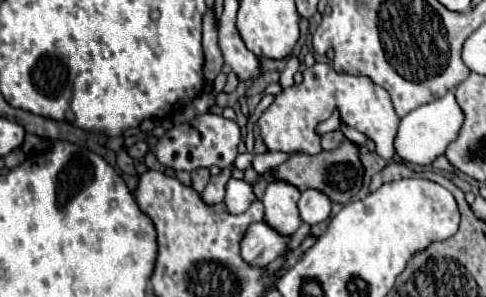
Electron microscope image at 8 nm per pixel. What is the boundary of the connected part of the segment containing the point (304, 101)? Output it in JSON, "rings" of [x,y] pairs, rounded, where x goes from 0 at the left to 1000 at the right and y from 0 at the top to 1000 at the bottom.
{"rings":[[[646,215],[642,229],[630,229],[621,283],[584,296],[576,316],[564,323],[564,343],[539,377],[531,404],[539,471],[556,512],[621,512],[650,525],[658,519],[658,451],[650,444],[650,424],[675,404],[687,370],[695,370],[704,418],[753,451],[774,485],[774,519],[794,545],[807,545],[807,478],[823,397],[807,364],[802,316],[790,296],[774,290],[761,263],[700,249],[679,215]]]}

